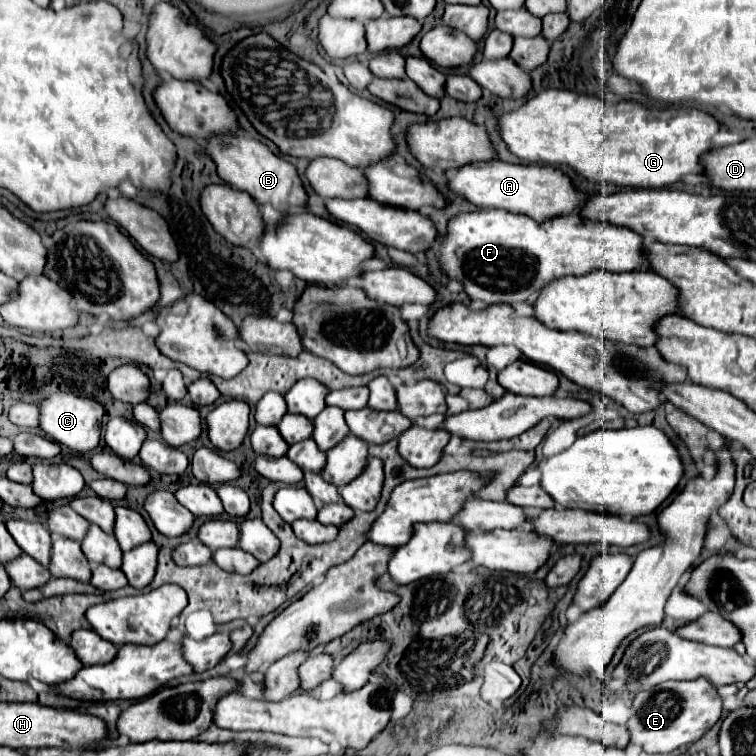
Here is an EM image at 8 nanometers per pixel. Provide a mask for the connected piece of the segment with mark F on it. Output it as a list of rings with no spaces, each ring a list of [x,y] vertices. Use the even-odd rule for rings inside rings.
[[[479,210],[451,218],[441,248],[441,266],[451,280],[463,284],[471,300],[485,304],[525,302],[549,282],[563,276],[585,276],[593,270],[649,270],[643,238],[625,226],[589,220],[581,214],[535,222],[507,210]]]

